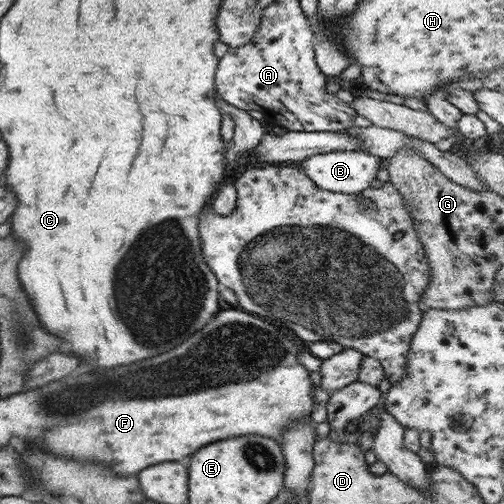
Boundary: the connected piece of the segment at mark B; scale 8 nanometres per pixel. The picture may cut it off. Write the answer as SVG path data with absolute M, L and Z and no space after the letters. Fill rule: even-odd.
M337 150L337 151L329 151L323 152L323 154L313 154L313 156L309 156L309 158L303 158L300 162L295 162L295 164L299 165L303 172L317 188L327 190L329 192L341 192L343 194L358 194L361 190L365 190L365 188L369 188L371 186L371 182L375 180L375 176L377 176L377 170L379 170L379 157L375 155L369 154L363 151L355 151L355 150Z

